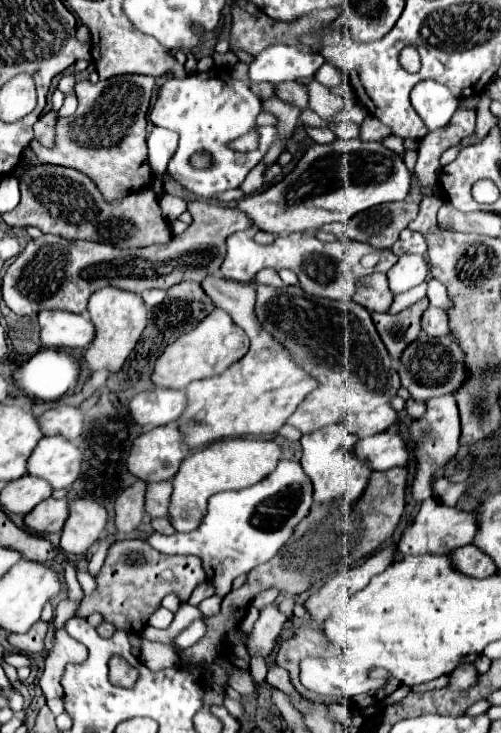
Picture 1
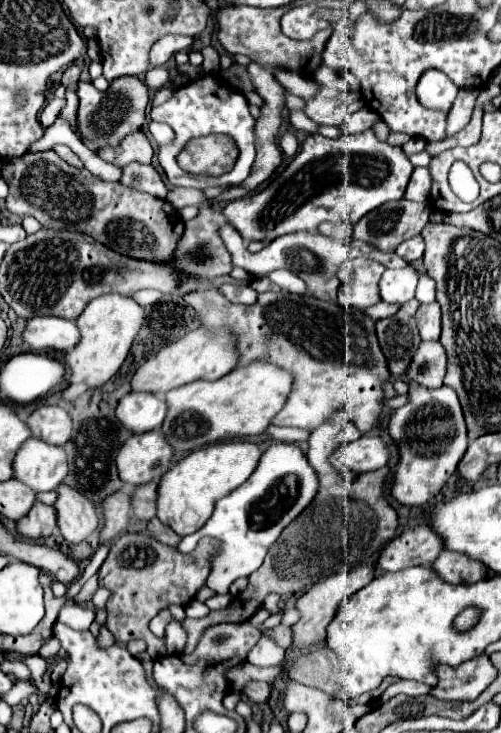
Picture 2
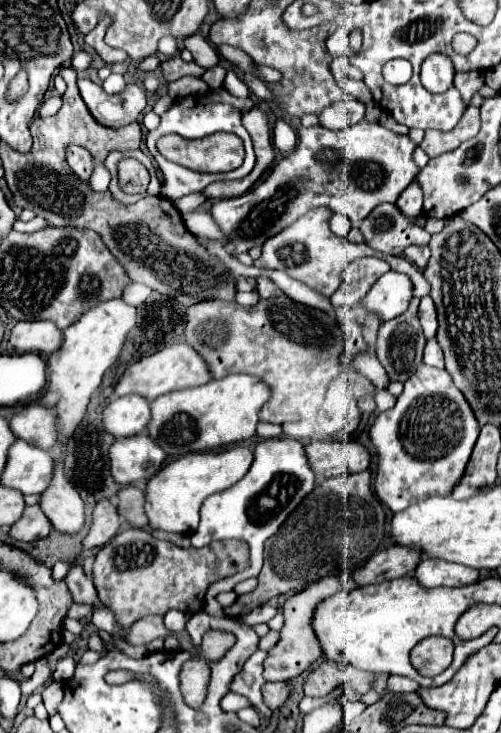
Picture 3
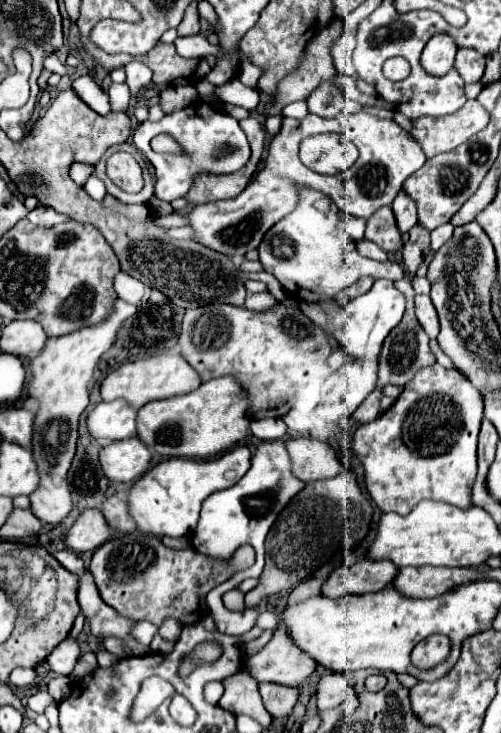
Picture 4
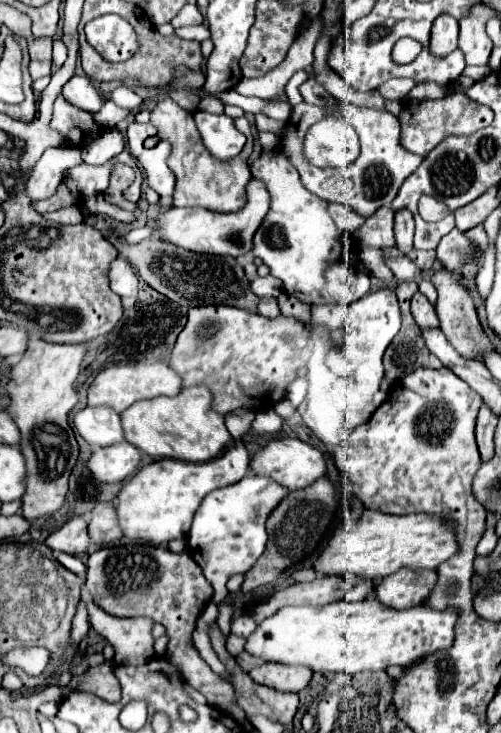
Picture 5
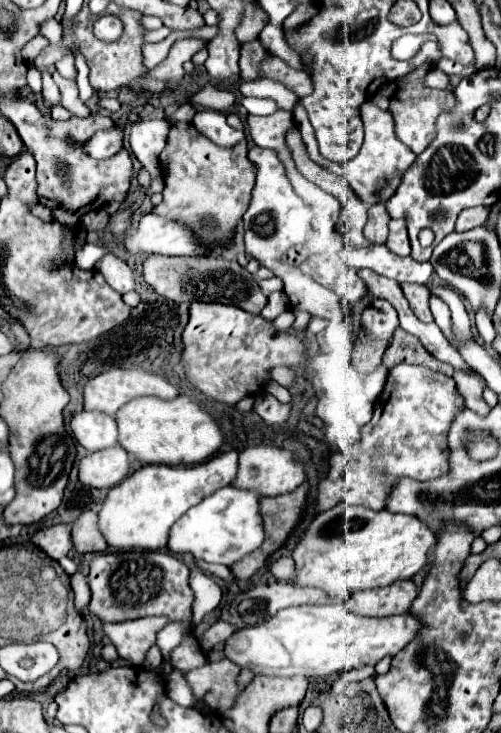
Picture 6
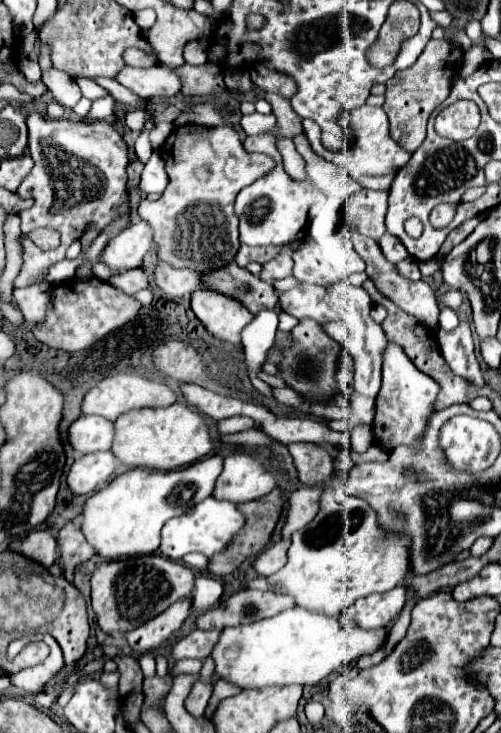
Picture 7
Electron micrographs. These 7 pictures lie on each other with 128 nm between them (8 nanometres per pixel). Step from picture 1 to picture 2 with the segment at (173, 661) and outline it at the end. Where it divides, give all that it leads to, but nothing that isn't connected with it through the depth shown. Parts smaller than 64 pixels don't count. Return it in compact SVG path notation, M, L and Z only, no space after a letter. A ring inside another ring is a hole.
M122 534L110 548L108 558L98 570L98 584L110 590L106 612L110 612L110 624L120 624L120 644L130 640L144 640L152 660L166 656L166 646L160 638L152 636L148 622L158 610L168 608L172 602L186 606L194 600L196 592L205 585L210 572L210 559L218 550L218 540L203 538L192 556L184 556L170 546L154 542L142 534Z

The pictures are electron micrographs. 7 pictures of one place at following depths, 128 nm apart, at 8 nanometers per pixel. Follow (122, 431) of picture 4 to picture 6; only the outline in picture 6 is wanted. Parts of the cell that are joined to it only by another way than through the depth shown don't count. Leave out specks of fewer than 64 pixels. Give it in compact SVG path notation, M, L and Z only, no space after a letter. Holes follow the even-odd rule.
M84 402L82 411L74 414L70 428L72 428L76 440L88 452L104 450L104 448L110 448L118 442L116 420L104 412L84 410Z

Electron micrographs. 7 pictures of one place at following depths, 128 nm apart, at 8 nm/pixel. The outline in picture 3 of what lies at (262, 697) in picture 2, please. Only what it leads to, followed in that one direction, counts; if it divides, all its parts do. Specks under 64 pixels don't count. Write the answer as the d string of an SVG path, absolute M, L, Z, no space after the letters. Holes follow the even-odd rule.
M266 682L262 686L262 696L268 708L280 708L288 698L288 686L284 682Z

